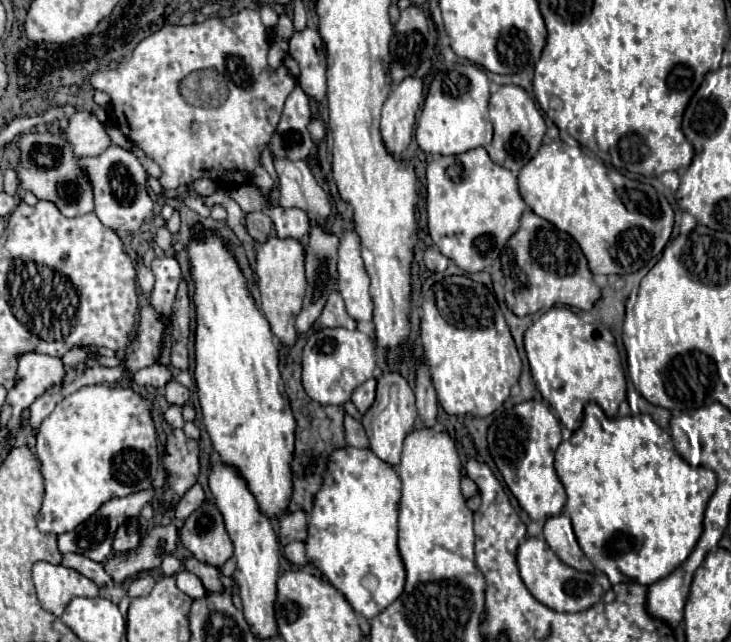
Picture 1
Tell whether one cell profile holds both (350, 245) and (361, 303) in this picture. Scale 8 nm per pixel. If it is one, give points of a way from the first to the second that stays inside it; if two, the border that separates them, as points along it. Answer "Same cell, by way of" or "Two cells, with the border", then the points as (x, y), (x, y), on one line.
Same cell, by way of (355, 273)

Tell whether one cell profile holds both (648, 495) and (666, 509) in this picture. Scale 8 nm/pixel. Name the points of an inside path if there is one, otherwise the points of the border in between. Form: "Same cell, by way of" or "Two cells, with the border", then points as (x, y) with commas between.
Same cell, by way of (657, 512)

